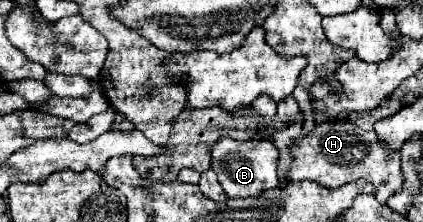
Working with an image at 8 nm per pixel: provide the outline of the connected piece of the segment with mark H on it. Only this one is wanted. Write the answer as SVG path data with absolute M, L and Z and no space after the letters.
M333 120L317 124L311 132L303 134L301 140L297 140L291 148L293 164L287 170L287 180L311 180L325 188L339 188L343 184L355 182L355 180L369 180L375 184L375 196L377 200L387 202L387 198L395 192L399 192L403 180L401 180L401 168L399 168L399 152L389 158L391 152L379 144L375 132L365 132L359 126L351 124L349 120Z

